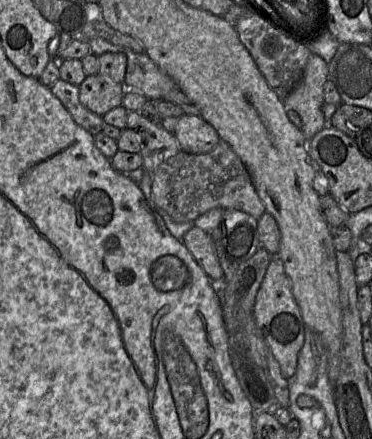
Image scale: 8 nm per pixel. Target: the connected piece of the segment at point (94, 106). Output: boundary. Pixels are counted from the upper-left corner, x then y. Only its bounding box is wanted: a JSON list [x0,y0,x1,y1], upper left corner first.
[79,73,125,116]

